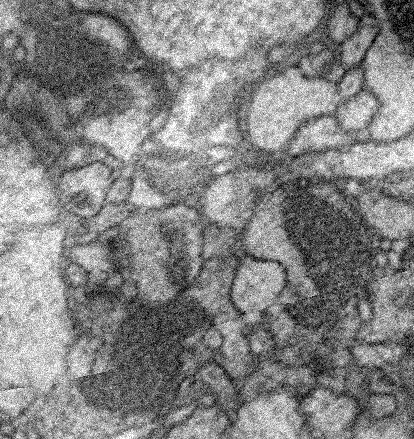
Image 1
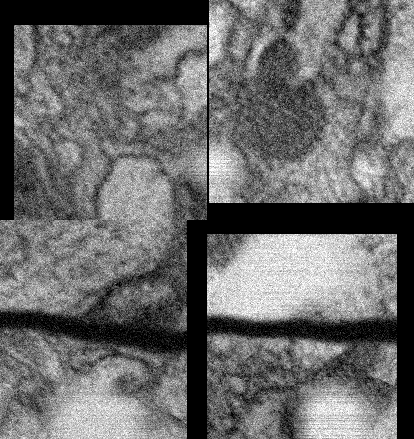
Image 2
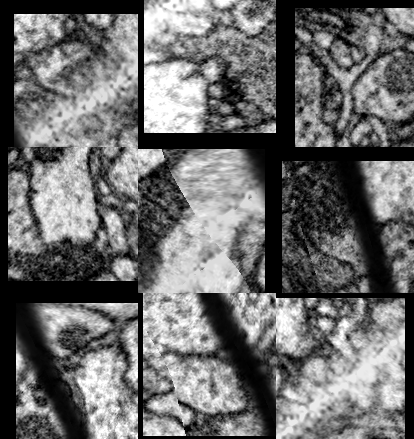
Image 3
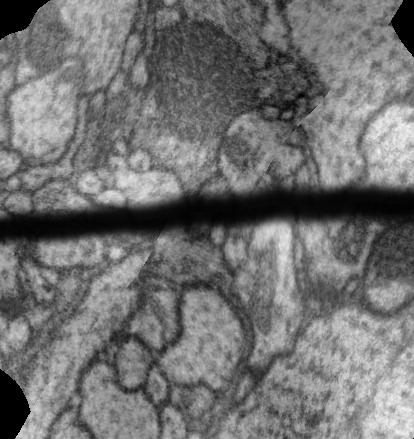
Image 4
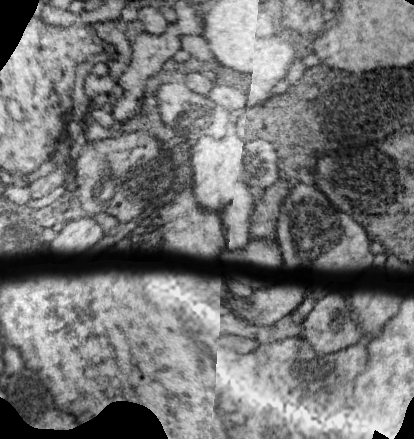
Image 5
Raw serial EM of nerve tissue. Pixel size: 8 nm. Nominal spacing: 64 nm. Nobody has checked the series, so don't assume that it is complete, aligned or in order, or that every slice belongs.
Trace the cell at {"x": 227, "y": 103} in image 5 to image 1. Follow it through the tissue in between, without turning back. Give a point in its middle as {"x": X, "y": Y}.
{"x": 259, "y": 342}

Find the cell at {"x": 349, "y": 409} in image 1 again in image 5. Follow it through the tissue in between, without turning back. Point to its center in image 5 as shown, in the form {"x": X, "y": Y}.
{"x": 155, "y": 22}

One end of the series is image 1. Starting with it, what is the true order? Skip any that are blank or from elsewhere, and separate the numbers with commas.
1, 4, 2, 3, 5

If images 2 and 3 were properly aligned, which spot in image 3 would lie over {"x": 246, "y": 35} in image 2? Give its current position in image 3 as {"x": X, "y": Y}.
{"x": 259, "y": 228}

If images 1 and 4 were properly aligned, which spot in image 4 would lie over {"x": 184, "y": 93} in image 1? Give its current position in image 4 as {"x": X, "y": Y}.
{"x": 294, "y": 306}

